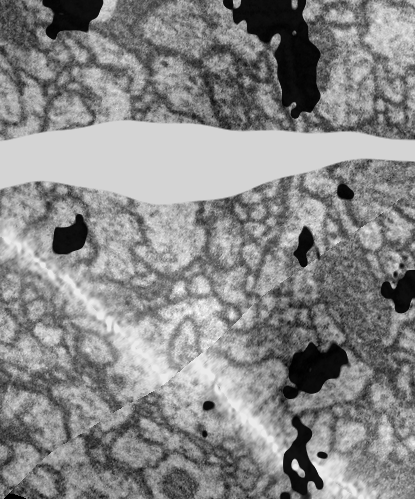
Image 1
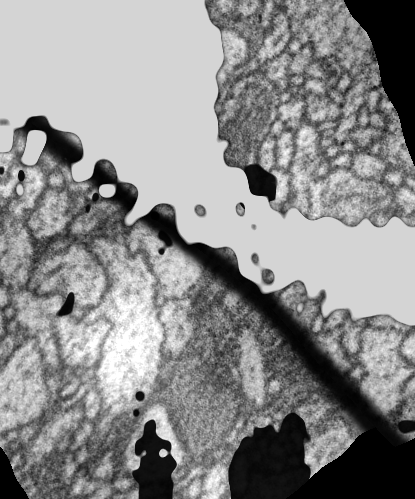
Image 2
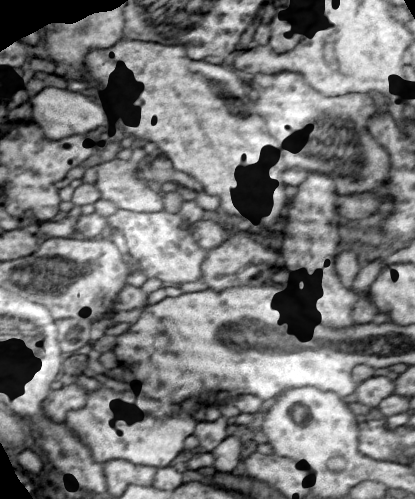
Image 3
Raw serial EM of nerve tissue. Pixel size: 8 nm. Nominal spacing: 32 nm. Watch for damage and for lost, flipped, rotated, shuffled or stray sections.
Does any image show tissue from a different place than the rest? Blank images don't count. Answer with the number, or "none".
3

